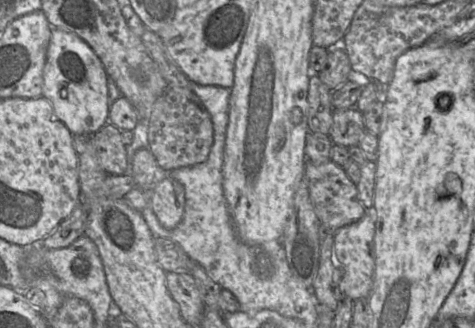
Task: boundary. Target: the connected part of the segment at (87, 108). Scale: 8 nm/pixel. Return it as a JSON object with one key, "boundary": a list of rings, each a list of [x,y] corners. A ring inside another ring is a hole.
{"boundary":[[[52,28],[43,77],[42,96],[51,103],[55,114],[73,136],[92,136],[108,122],[108,76],[99,57],[80,37]]]}

